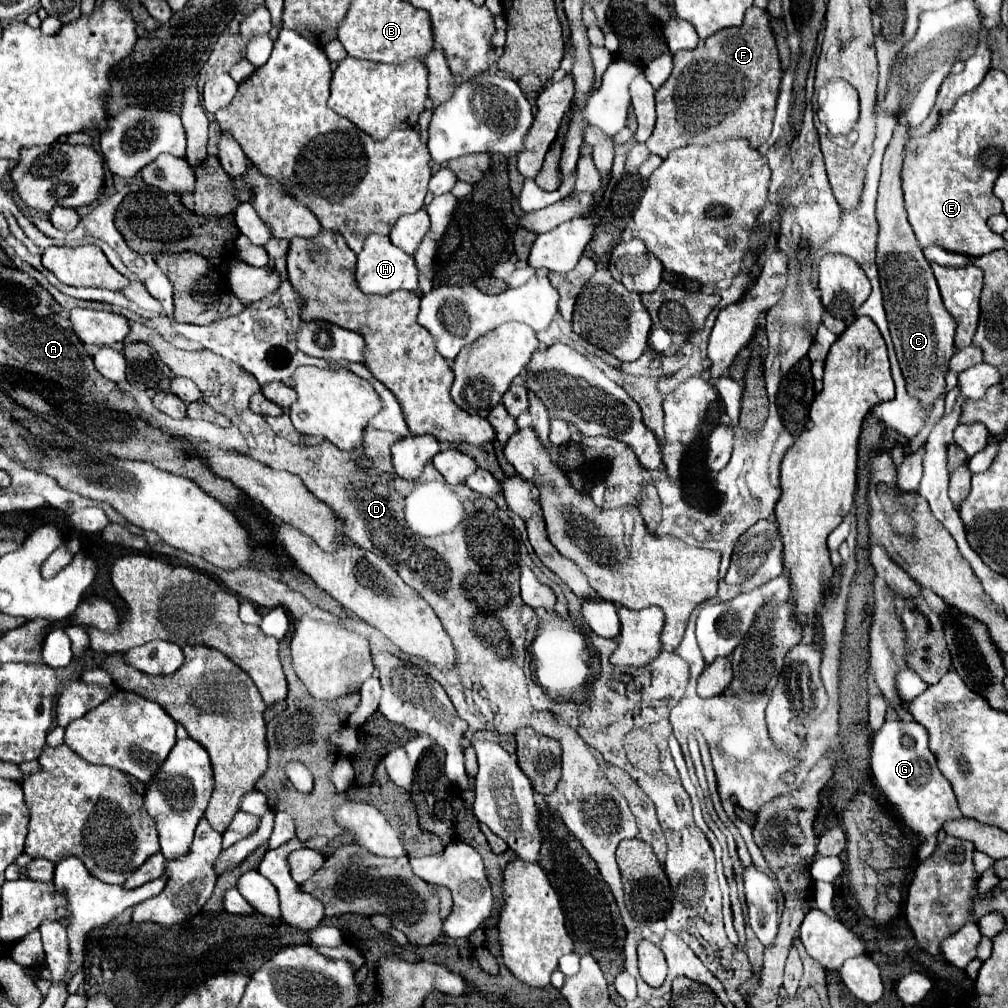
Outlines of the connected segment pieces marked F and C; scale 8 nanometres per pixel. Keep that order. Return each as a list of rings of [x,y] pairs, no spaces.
[[[752,6],[746,11],[742,26],[723,28],[723,30],[715,32],[713,36],[709,36],[705,40],[699,40],[697,48],[693,48],[693,50],[679,50],[679,52],[673,54],[673,72],[667,78],[667,82],[661,86],[661,90],[655,92],[657,124],[655,124],[655,130],[653,130],[651,138],[645,144],[647,144],[647,148],[649,148],[651,154],[657,154],[661,158],[667,158],[667,154],[673,148],[679,148],[679,146],[705,144],[709,140],[727,140],[727,138],[745,138],[751,148],[757,148],[771,134],[771,124],[773,124],[773,116],[775,116],[775,100],[777,100],[777,94],[779,94],[779,82],[781,82],[781,62],[779,62],[779,56],[777,56],[775,37],[770,26],[770,15],[767,10],[764,11]]]
[[[899,124],[883,158],[883,174],[877,198],[877,222],[879,222],[877,268],[881,278],[889,330],[897,350],[899,366],[907,382],[907,390],[921,402],[933,404],[945,388],[945,372],[949,368],[951,356],[955,354],[953,334],[957,324],[953,316],[949,316],[949,312],[945,310],[933,270],[923,258],[915,234],[911,232],[911,224],[907,224],[907,212],[903,206],[903,190],[901,190],[901,164],[907,136],[909,136],[907,126]]]

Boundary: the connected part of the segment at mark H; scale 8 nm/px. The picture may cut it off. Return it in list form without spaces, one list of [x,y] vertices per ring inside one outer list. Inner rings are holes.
[[[369,234],[365,238],[363,250],[357,256],[359,258],[357,258],[357,268],[355,268],[355,278],[361,284],[361,290],[365,294],[391,294],[391,292],[401,290],[401,288],[423,294],[419,288],[419,268],[413,260],[413,256],[409,256],[407,252],[397,248],[389,240],[389,236]]]

